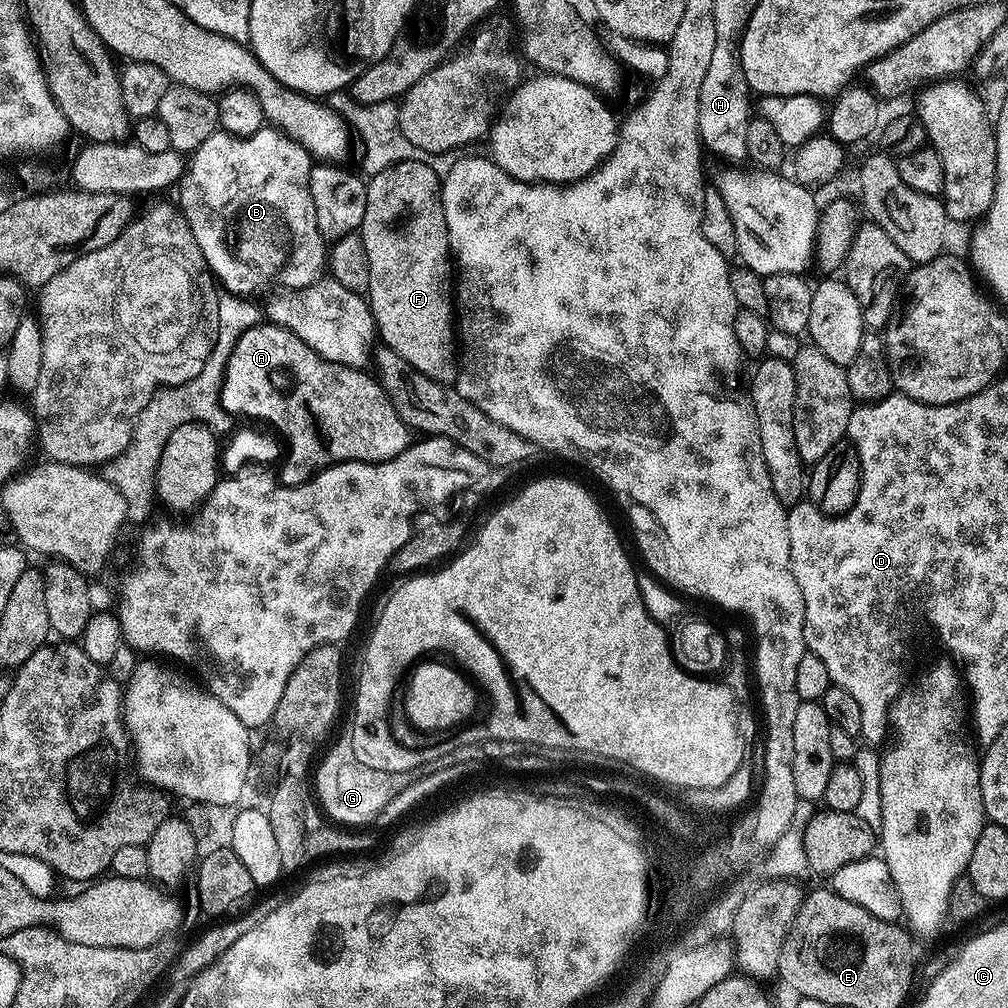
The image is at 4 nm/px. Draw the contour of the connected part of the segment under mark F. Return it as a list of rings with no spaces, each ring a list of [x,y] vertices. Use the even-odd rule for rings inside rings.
[[[422,160],[398,162],[386,170],[382,170],[367,181],[366,214],[362,214],[362,222],[360,223],[358,234],[366,246],[366,262],[370,262],[370,282],[368,283],[366,299],[368,307],[372,310],[374,328],[378,333],[379,339],[381,336],[384,339],[381,341],[387,347],[393,348],[399,356],[406,358],[406,362],[410,362],[410,366],[414,366],[414,370],[426,374],[426,378],[430,378],[434,382],[445,386],[452,386],[455,385],[458,371],[458,344],[454,339],[454,257],[448,247],[446,218],[444,217],[444,207],[440,197],[441,183],[441,177],[437,176],[435,170]]]

